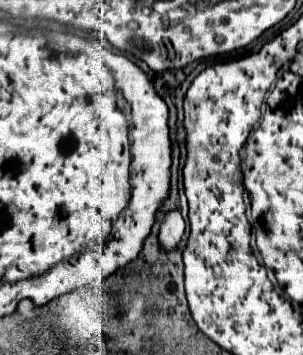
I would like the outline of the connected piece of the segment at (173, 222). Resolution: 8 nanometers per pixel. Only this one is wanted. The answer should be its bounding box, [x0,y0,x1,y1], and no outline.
[159,208,185,250]

